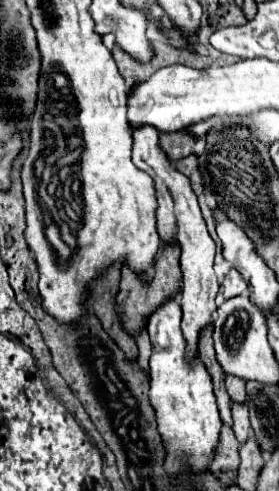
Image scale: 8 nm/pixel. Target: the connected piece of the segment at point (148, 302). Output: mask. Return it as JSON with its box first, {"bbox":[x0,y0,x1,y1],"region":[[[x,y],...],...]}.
{"bbox":[118,244,180,334],"region":[[[164,244],[160,256],[154,260],[152,270],[150,270],[150,278],[146,278],[146,282],[142,280],[142,276],[138,276],[138,272],[134,272],[128,264],[124,264],[122,268],[122,282],[120,282],[120,292],[118,292],[118,312],[122,316],[124,328],[128,334],[134,334],[140,326],[144,316],[148,316],[148,312],[152,312],[152,308],[156,308],[156,304],[162,304],[162,300],[166,300],[168,296],[176,296],[180,290],[180,266],[178,266],[178,254],[180,248],[178,244]]]}

